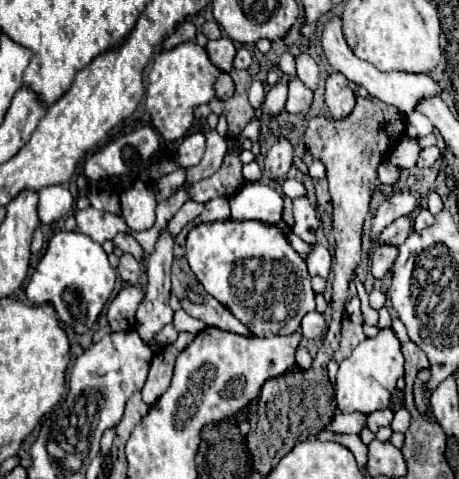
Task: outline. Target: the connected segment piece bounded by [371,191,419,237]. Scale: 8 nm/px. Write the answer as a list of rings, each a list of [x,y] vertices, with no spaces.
[[[397,191],[389,195],[377,209],[377,215],[373,219],[371,237],[375,237],[383,227],[387,227],[391,221],[403,215],[411,215],[419,207],[419,201],[409,191]]]

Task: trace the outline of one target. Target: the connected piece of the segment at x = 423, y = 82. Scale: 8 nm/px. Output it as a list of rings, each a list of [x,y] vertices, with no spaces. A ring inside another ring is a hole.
[[[331,17],[323,29],[323,39],[321,39],[321,45],[323,45],[323,51],[331,63],[331,67],[339,73],[343,73],[349,81],[365,87],[369,91],[369,95],[381,99],[383,103],[389,103],[389,105],[395,105],[397,109],[401,109],[405,115],[413,113],[417,103],[425,97],[433,97],[433,95],[439,95],[441,93],[441,87],[437,81],[433,81],[429,75],[425,73],[405,73],[405,71],[391,71],[391,73],[383,73],[379,71],[377,67],[373,67],[371,63],[363,61],[363,59],[357,59],[355,53],[349,49],[349,45],[345,43],[343,39],[343,31],[341,31],[341,19],[339,17]]]

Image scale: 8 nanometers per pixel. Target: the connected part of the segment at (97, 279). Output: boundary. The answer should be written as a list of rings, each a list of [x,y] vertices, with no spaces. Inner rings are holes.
[[[59,231],[51,237],[47,253],[39,261],[27,283],[27,299],[35,305],[51,301],[59,313],[59,319],[77,333],[89,331],[89,327],[99,317],[105,307],[113,287],[117,273],[109,265],[107,253],[99,243],[79,231]]]

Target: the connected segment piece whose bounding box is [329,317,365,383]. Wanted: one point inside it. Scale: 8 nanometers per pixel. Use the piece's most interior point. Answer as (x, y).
(351, 335)

